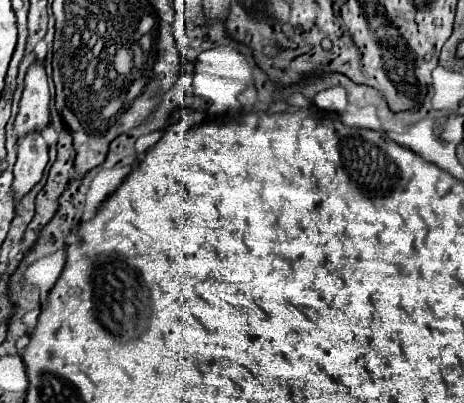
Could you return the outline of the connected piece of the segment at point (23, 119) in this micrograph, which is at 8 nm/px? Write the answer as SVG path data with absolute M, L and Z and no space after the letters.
M36 60L32 68L28 68L24 78L24 92L14 122L14 132L18 138L28 132L42 130L50 122L48 102L50 102L50 92L48 92L44 62Z

